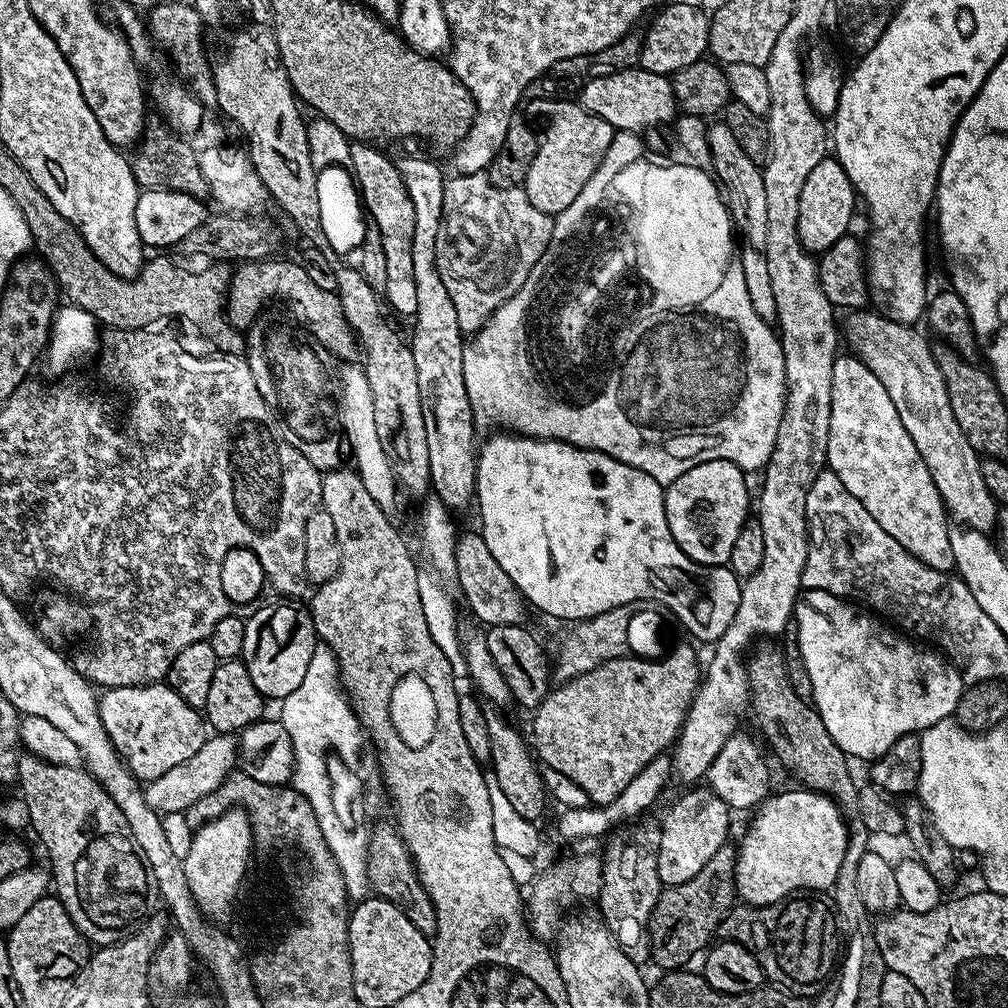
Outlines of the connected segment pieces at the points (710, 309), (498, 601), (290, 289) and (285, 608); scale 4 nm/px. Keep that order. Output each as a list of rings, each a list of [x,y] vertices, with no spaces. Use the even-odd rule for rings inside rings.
[[[729,274],[723,282],[715,288],[702,302],[686,306],[680,311],[680,322],[672,320],[672,323],[656,324],[656,330],[652,330],[652,324],[644,319],[644,324],[638,322],[628,332],[628,336],[620,336],[620,368],[616,368],[616,376],[612,376],[612,384],[608,384],[608,392],[596,400],[596,404],[588,404],[588,408],[580,408],[580,412],[572,412],[572,408],[560,408],[560,404],[548,404],[544,400],[544,392],[536,388],[536,380],[532,380],[532,372],[528,372],[528,364],[524,364],[524,344],[520,344],[520,312],[524,312],[524,304],[528,304],[528,292],[517,292],[509,300],[485,321],[483,328],[471,337],[472,341],[464,344],[464,357],[462,358],[462,378],[466,386],[466,394],[470,398],[472,418],[477,429],[492,428],[488,430],[503,430],[508,434],[518,436],[530,436],[533,440],[561,440],[566,444],[572,444],[575,448],[589,448],[595,452],[606,454],[623,464],[634,466],[650,478],[654,478],[659,484],[665,486],[674,483],[686,470],[698,466],[702,462],[714,462],[725,460],[734,462],[746,474],[759,473],[768,459],[772,456],[774,442],[778,438],[778,426],[782,422],[784,413],[784,399],[788,393],[788,379],[784,369],[784,355],[780,345],[780,337],[774,331],[773,325],[767,320],[758,318],[754,306],[750,302],[750,294],[746,290],[746,278],[739,274]]]
[[[461,531],[457,535],[454,561],[457,567],[455,583],[460,583],[460,592],[464,595],[469,610],[484,623],[484,626],[510,626],[525,623],[526,602],[514,586],[510,574],[506,574],[506,570],[502,570],[502,566],[498,566],[498,562],[490,554],[490,546],[486,546],[479,531]]]
[[[269,258],[266,260],[249,260],[241,263],[237,272],[233,271],[226,293],[226,319],[233,328],[240,330],[245,327],[247,318],[255,318],[265,311],[266,306],[277,296],[285,300],[292,309],[291,315],[296,318],[304,316],[303,323],[307,331],[314,337],[315,343],[321,349],[329,348],[336,352],[340,348],[340,336],[348,336],[350,329],[344,320],[340,309],[340,297],[335,292],[322,290],[322,286],[314,286],[314,282],[308,280],[308,275],[303,264],[292,260],[280,260],[281,258]]]
[[[264,602],[254,615],[244,620],[242,659],[265,701],[281,702],[301,685],[317,643],[311,611],[300,602]]]

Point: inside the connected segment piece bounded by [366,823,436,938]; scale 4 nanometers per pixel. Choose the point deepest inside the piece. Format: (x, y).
(392, 876)

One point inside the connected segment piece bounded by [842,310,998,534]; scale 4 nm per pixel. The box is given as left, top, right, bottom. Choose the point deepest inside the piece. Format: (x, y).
(898, 354)

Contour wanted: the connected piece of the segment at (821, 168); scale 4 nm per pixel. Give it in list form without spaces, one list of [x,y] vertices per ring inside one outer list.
[[[825,158],[806,174],[806,186],[798,198],[798,238],[805,252],[819,254],[825,252],[838,238],[849,235],[852,224],[852,211],[858,204],[858,193],[852,187],[846,170],[835,158]]]

